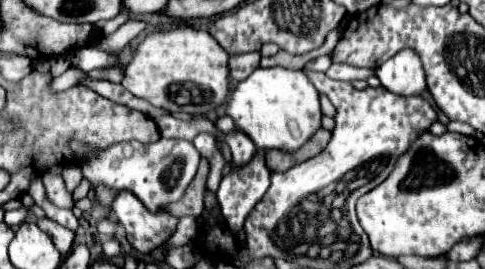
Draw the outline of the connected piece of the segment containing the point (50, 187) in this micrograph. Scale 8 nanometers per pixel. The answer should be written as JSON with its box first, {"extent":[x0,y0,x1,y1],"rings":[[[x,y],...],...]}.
{"extent":[42,173,73,207],"rings":[[[46,173],[42,176],[42,181],[47,189],[47,197],[51,203],[59,205],[59,207],[73,207],[73,195],[69,193],[69,189],[65,189],[63,177],[61,175]]]}

